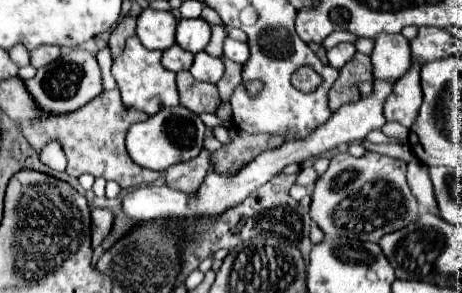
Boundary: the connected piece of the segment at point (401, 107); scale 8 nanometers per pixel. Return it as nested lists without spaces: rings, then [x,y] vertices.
[[[411,68],[403,78],[395,82],[393,94],[385,104],[387,122],[399,122],[405,128],[411,128],[417,120],[421,108],[421,84],[419,84],[419,68]]]

